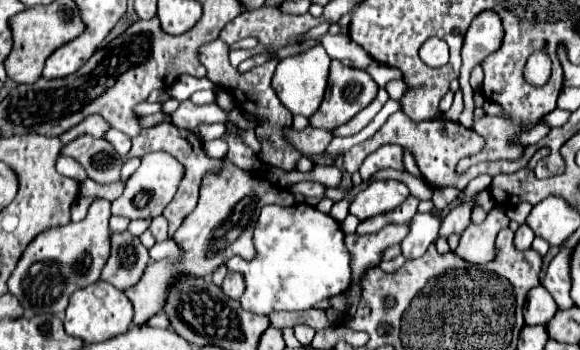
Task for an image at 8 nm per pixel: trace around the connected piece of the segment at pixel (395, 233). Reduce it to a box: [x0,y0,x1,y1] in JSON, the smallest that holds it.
[346,222,408,282]

